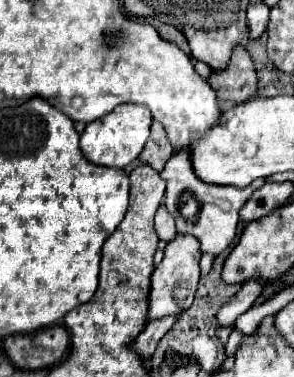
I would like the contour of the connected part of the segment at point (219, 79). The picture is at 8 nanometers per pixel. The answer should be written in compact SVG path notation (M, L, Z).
M243 45L233 49L233 55L225 69L211 73L209 85L215 89L221 101L243 103L255 97L257 75L255 75L253 61Z

